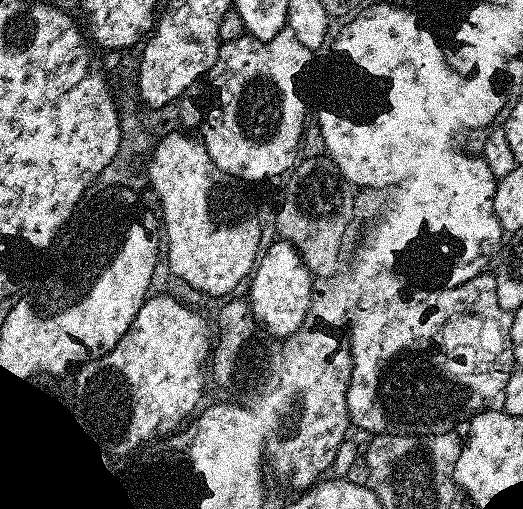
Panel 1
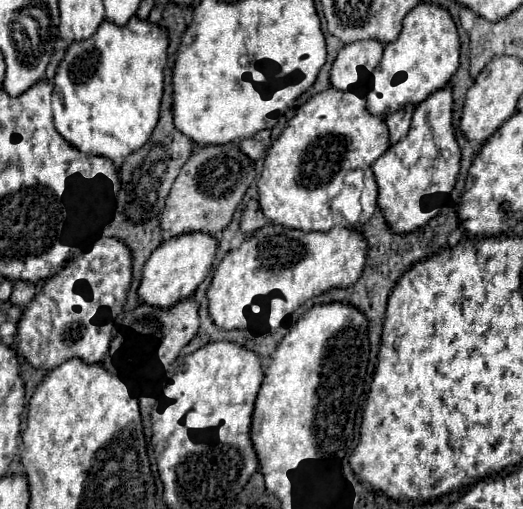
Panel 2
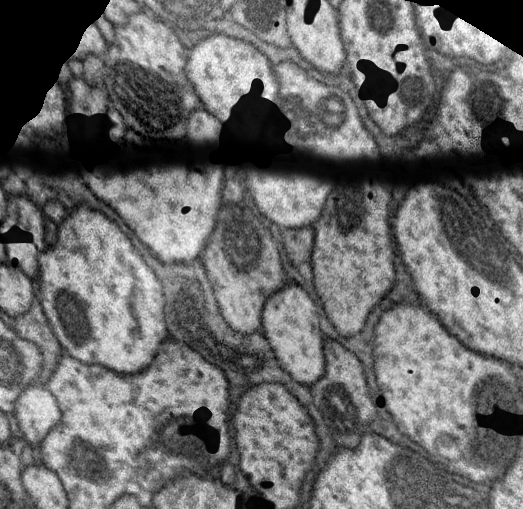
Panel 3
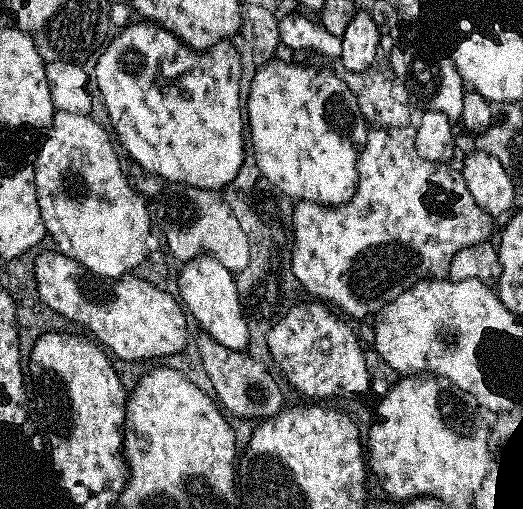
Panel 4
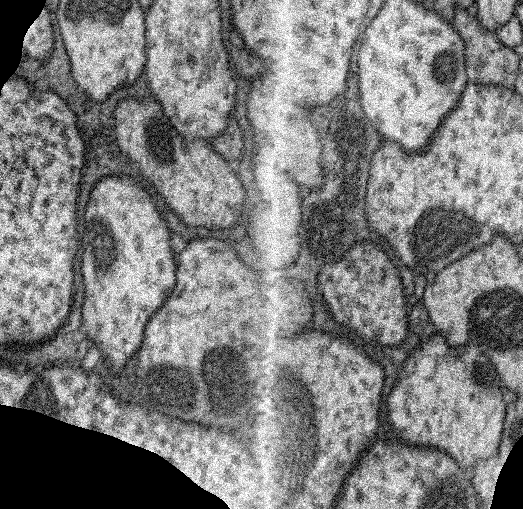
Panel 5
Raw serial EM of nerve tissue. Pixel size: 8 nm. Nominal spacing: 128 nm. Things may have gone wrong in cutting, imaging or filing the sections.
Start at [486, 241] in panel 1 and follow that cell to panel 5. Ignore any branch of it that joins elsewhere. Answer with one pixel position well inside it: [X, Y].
[410, 64]

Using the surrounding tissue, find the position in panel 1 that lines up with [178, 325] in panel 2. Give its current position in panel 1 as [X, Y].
[238, 313]

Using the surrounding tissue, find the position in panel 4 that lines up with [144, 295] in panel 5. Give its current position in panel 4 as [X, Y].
[100, 429]

